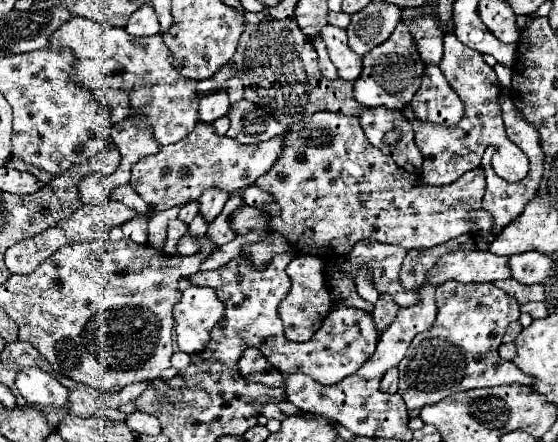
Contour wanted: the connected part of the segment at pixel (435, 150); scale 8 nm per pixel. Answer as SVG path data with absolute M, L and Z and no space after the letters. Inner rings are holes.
M450 31L444 35L444 57L440 61L440 69L450 83L450 87L458 93L464 105L464 117L454 127L434 127L426 123L418 123L414 119L414 111L410 105L402 109L402 113L412 121L416 145L424 153L424 165L422 165L422 179L428 185L448 185L462 177L466 171L480 167L484 149L495 146L496 153L492 157L492 167L498 177L506 181L520 181L528 173L528 157L524 155L518 145L514 145L506 133L504 133L504 121L502 121L502 109L498 103L500 97L500 81L492 67L488 67L482 59L482 55L464 43L458 41L458 37Z

